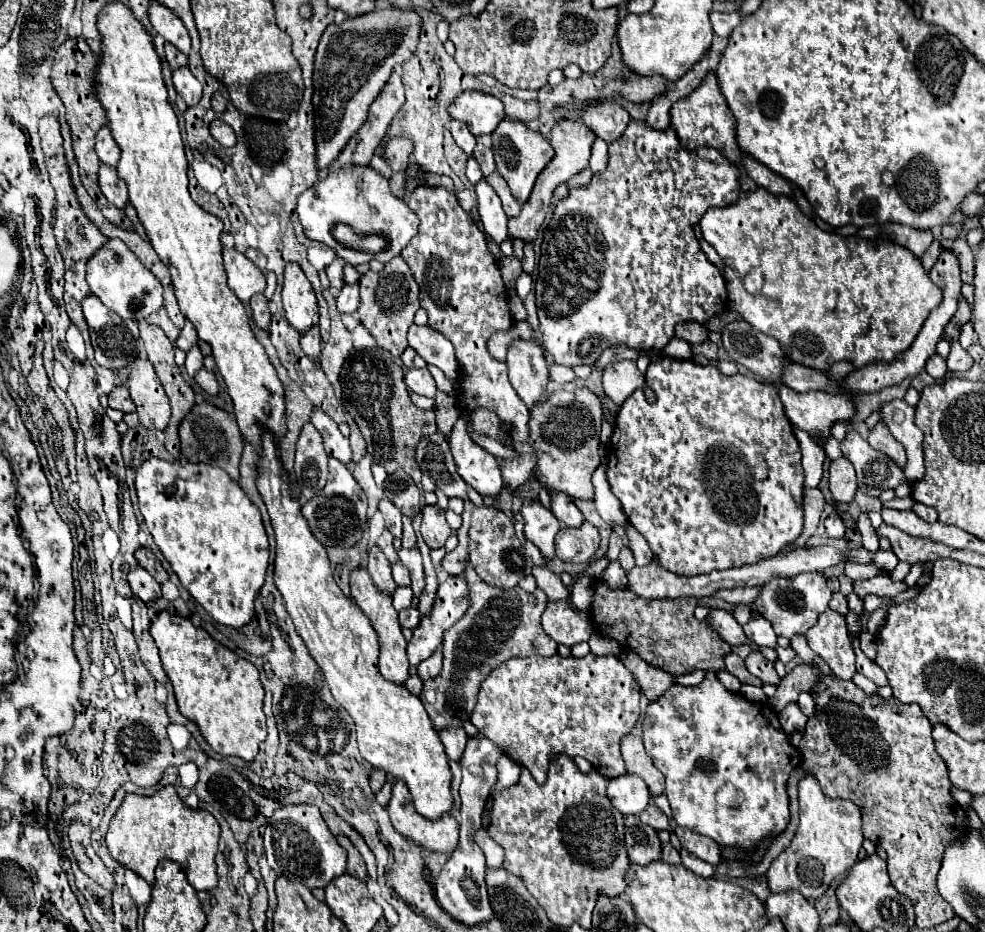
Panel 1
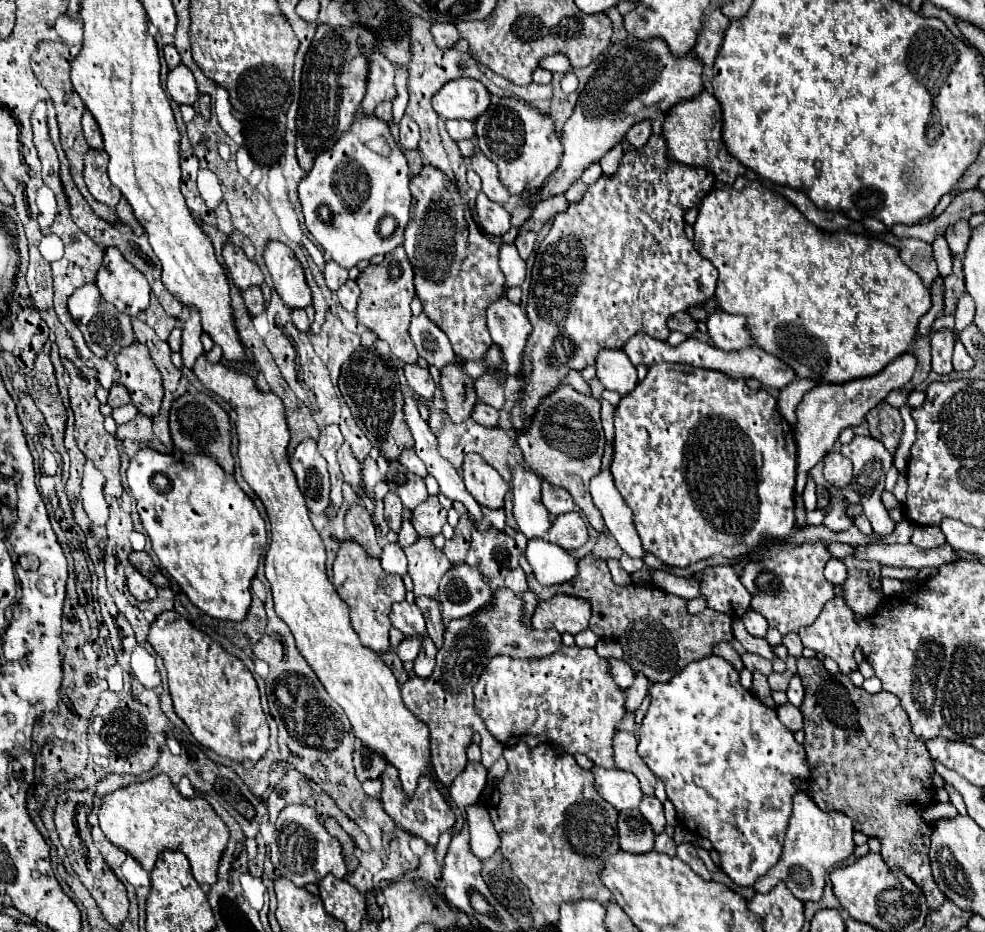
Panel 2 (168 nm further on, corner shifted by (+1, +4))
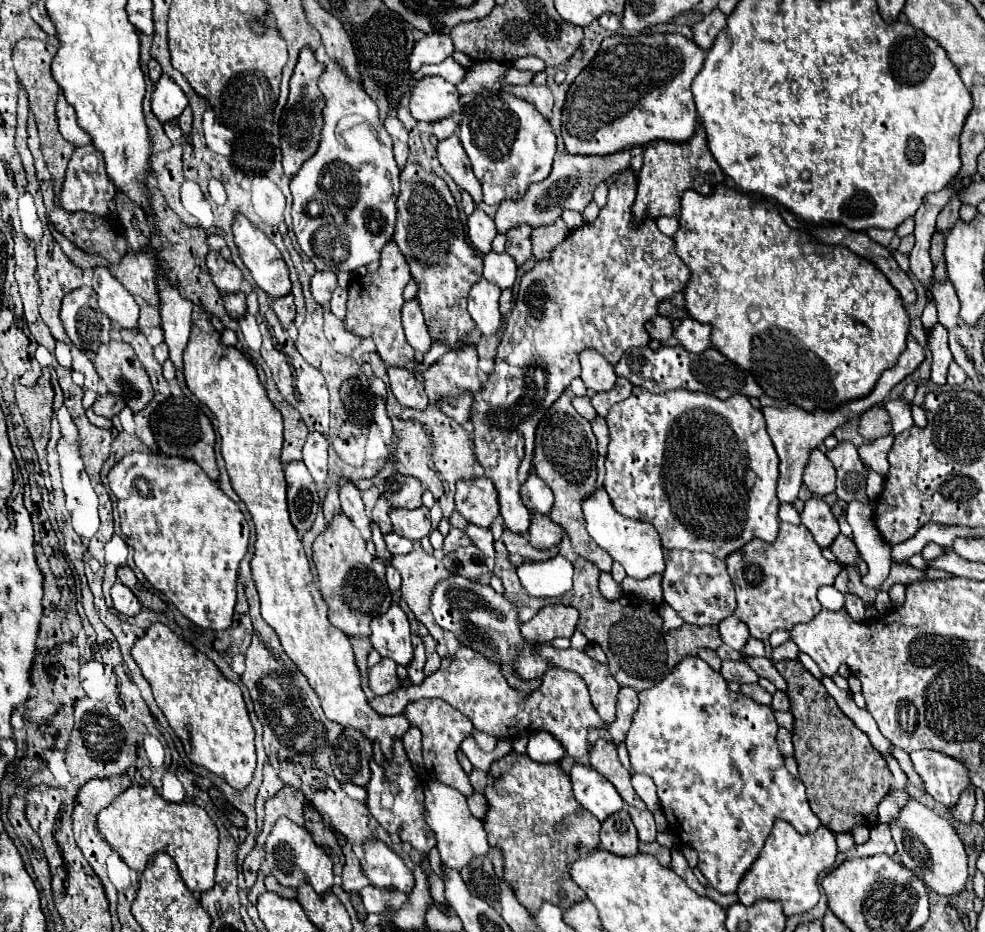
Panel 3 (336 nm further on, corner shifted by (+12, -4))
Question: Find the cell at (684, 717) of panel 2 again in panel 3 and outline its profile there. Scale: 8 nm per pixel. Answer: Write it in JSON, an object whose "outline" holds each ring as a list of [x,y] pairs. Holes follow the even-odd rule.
{"outline":[[[685,656],[669,676],[639,694],[639,710],[625,740],[629,756],[625,744],[619,746],[619,758],[629,772],[643,772],[653,778],[671,834],[697,850],[699,870],[721,894],[735,892],[743,874],[761,852],[775,820],[785,820],[801,834],[815,832],[821,826],[809,808],[805,786],[785,768],[775,742],[777,730],[771,706],[757,704],[739,692],[729,692],[721,674],[711,670],[707,662],[699,656]]]}

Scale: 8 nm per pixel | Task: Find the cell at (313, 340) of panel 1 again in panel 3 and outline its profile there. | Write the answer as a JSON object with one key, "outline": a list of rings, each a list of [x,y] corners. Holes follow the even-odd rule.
{"outline":[[[287,294],[287,296],[281,296],[281,298],[273,298],[273,310],[275,314],[279,316],[281,324],[287,328],[293,318],[295,318],[295,304],[293,304],[293,294]]]}

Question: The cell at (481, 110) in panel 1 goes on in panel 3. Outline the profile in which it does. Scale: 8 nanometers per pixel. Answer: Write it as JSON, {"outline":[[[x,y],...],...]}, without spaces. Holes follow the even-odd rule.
{"outline":[[[425,76],[411,88],[411,100],[409,100],[411,116],[419,122],[433,122],[441,120],[445,116],[451,116],[461,108],[459,94],[455,90],[455,84],[449,84],[447,80],[441,80],[441,76]]]}

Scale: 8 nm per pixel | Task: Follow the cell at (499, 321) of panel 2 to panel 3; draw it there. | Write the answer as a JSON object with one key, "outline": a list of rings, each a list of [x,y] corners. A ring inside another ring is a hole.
{"outline":[[[485,278],[475,282],[469,290],[469,314],[483,334],[495,334],[503,326],[499,314],[499,296],[501,290],[497,288],[497,284]]]}

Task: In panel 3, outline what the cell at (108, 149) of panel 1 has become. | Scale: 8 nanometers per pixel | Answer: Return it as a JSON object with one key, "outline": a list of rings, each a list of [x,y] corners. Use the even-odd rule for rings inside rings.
{"outline":[[[59,94],[57,98],[57,108],[55,108],[55,114],[57,114],[57,124],[59,124],[59,132],[65,140],[69,140],[71,144],[75,146],[85,146],[91,142],[91,136],[77,124],[77,118],[75,118],[75,112],[71,108],[71,104],[67,104],[67,100]]]}

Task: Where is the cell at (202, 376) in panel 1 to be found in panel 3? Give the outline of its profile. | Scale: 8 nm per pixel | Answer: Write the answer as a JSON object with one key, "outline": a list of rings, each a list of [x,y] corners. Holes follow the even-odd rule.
{"outline":[[[199,306],[197,314],[193,316],[191,336],[189,336],[189,344],[183,352],[183,362],[185,362],[183,374],[187,380],[187,388],[217,418],[217,430],[221,436],[221,456],[225,460],[227,474],[231,478],[231,486],[237,492],[237,496],[241,498],[241,502],[247,506],[251,520],[255,524],[255,554],[251,560],[251,572],[253,572],[253,580],[257,584],[257,592],[261,598],[263,620],[277,632],[283,650],[293,660],[293,664],[297,664],[299,672],[303,672],[307,676],[311,688],[317,692],[317,696],[321,700],[325,716],[333,722],[339,722],[341,726],[359,728],[371,740],[379,740],[383,754],[389,756],[389,752],[393,748],[393,740],[403,738],[403,734],[409,728],[409,722],[403,714],[379,716],[377,712],[373,712],[373,708],[369,706],[369,702],[361,690],[361,676],[359,676],[359,670],[355,666],[351,642],[327,618],[327,604],[325,604],[317,584],[313,582],[309,562],[307,562],[307,556],[305,556],[303,546],[301,546],[301,536],[293,528],[293,524],[289,520],[289,512],[287,512],[287,500],[285,500],[285,486],[287,484],[285,484],[283,466],[279,460],[281,446],[283,446],[283,420],[281,420],[281,414],[277,412],[277,408],[267,398],[267,392],[257,378],[255,364],[235,346],[223,346],[221,344],[221,334],[209,322],[209,314],[205,312],[203,306]]]}

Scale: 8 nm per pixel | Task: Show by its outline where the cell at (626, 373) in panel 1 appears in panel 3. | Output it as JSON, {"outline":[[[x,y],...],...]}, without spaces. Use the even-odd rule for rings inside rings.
{"outline":[[[583,350],[579,354],[581,362],[581,380],[593,392],[611,390],[615,386],[615,372],[613,366],[595,350]]]}

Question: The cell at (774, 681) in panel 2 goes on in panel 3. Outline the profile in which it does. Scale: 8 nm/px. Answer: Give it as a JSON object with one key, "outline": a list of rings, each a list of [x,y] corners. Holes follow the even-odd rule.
{"outline":[[[743,684],[743,686],[741,686],[741,694],[753,698],[753,700],[759,702],[759,704],[769,704],[769,700],[771,700],[771,694],[765,692],[759,684]]]}

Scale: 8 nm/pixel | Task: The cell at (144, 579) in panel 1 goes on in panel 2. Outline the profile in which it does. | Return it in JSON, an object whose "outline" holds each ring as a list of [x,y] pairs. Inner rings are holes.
{"outline":[[[130,570],[128,576],[126,576],[126,584],[128,584],[128,590],[130,594],[136,598],[136,600],[154,600],[156,598],[156,586],[146,578],[142,576],[138,570]]]}

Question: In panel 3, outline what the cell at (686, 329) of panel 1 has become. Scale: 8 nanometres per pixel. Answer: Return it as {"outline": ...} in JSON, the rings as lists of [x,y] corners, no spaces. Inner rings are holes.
{"outline":[[[655,316],[653,320],[649,320],[649,322],[645,324],[645,330],[647,330],[647,334],[649,334],[653,340],[663,342],[663,340],[671,338],[673,324],[671,324],[671,320],[665,318],[665,316]]]}

